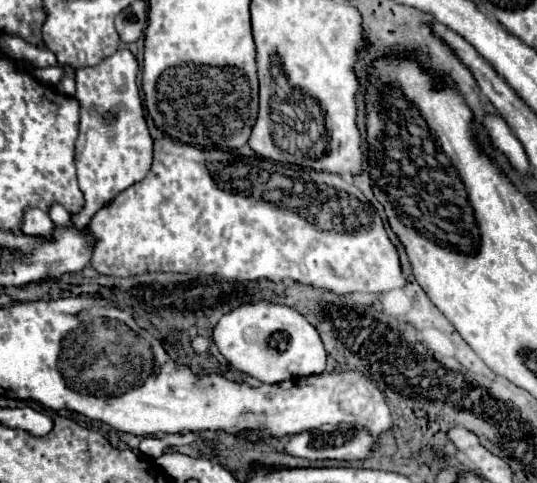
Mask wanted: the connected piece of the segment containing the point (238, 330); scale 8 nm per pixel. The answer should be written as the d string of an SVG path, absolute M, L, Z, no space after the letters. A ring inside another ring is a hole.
M272 301L246 303L222 315L212 337L218 351L234 369L244 371L262 383L320 375L326 369L326 351L314 325L310 325L296 309Z

